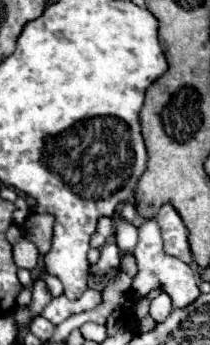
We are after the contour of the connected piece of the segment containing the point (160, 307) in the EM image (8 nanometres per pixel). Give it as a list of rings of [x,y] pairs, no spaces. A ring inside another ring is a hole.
[[[159,293],[157,297],[151,299],[151,307],[149,307],[149,315],[155,319],[155,321],[165,321],[167,315],[171,313],[171,299],[167,297],[167,293]]]

